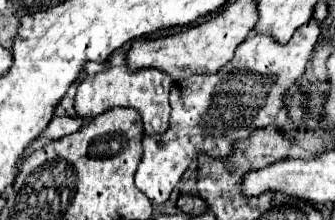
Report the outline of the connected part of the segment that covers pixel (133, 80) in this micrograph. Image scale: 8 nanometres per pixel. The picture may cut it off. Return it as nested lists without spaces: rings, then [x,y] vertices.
[[[117,66],[117,68],[107,68],[95,76],[85,78],[77,86],[75,94],[75,116],[77,118],[93,118],[109,108],[115,106],[127,106],[135,108],[141,116],[143,122],[143,134],[163,134],[169,128],[169,90],[173,86],[173,80],[153,68],[145,70],[127,70],[127,66]]]

